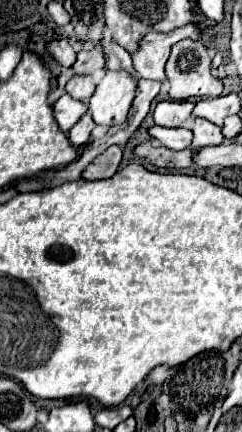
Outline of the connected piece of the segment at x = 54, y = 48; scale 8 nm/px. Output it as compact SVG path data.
M54 39L54 41L50 41L46 45L46 51L62 67L72 67L74 61L76 61L76 51L72 49L72 45L70 45L68 39Z

